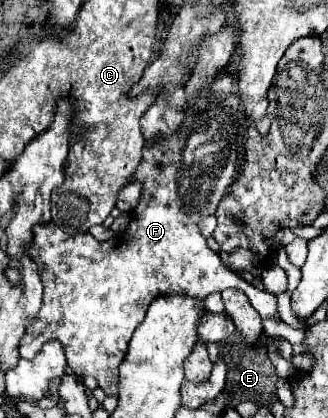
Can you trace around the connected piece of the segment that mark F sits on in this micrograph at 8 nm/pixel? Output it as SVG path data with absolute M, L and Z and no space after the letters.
M228 71L218 75L218 79L214 81L214 91L206 91L206 95L198 99L198 107L194 107L194 111L184 111L184 121L172 137L160 141L158 145L144 145L142 163L134 173L134 181L140 181L144 185L144 191L138 207L132 211L132 221L122 235L102 242L96 241L90 233L70 237L54 223L34 225L34 237L28 255L38 265L44 285L44 299L38 315L32 319L32 323L26 325L26 333L20 339L18 351L22 359L32 359L46 341L56 339L64 347L68 367L78 377L92 375L106 395L116 397L118 365L126 357L132 333L144 321L148 305L160 295L186 295L190 299L204 301L210 293L240 289L246 293L252 307L262 317L278 317L276 297L264 289L256 289L252 283L240 279L234 271L230 271L222 263L222 259L212 249L208 249L206 239L202 239L202 233L196 225L198 219L216 213L222 195L226 195L230 183L234 181L236 149L244 123L242 105L238 95L234 93L236 83Z

